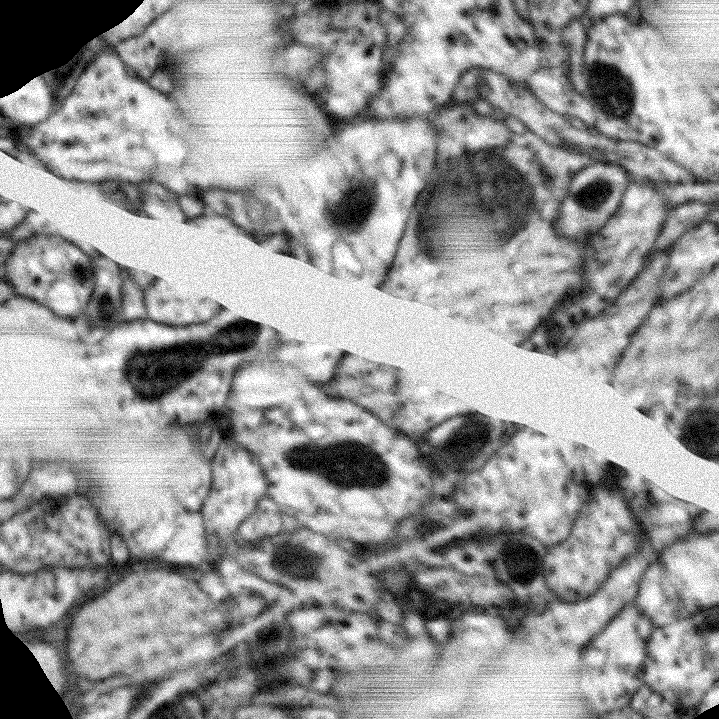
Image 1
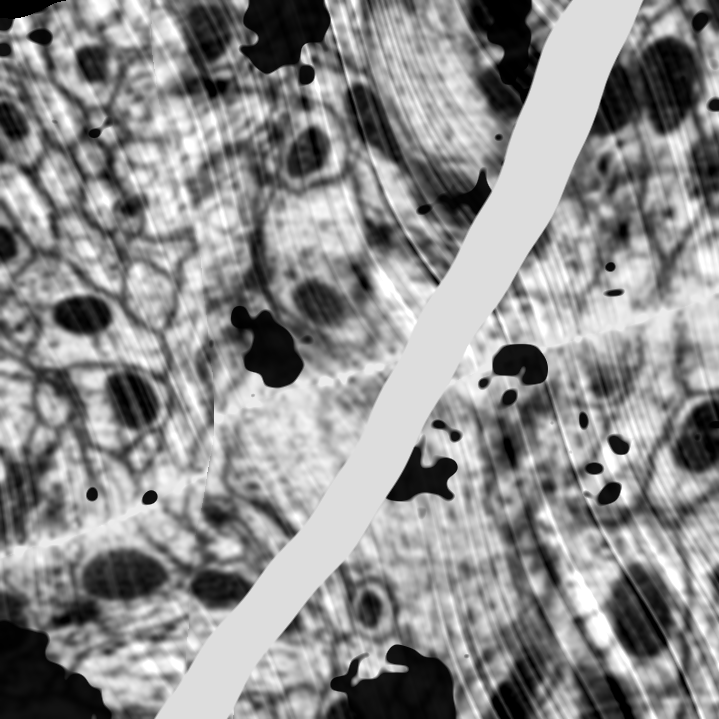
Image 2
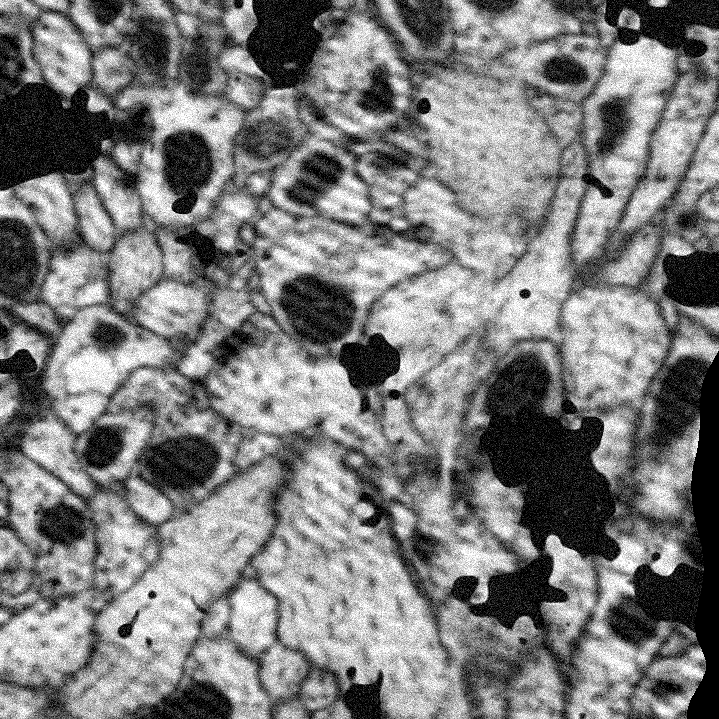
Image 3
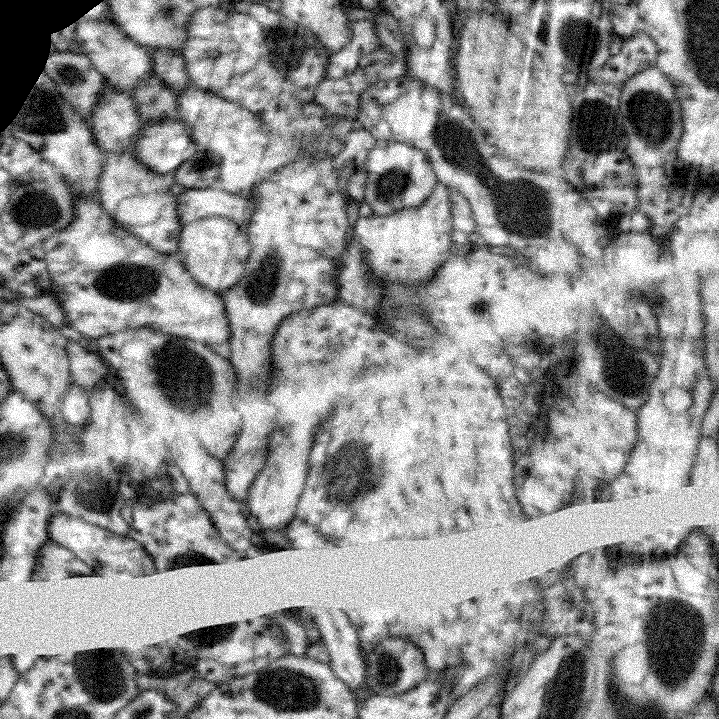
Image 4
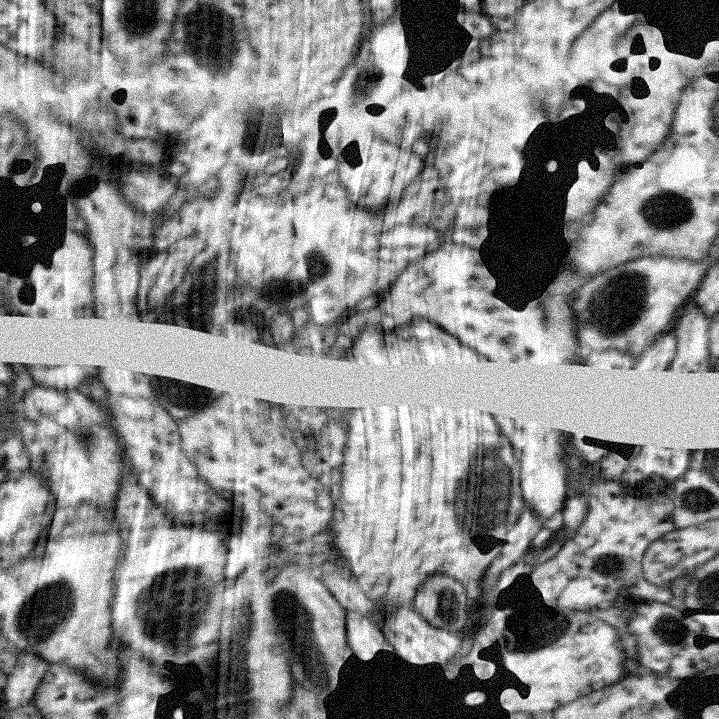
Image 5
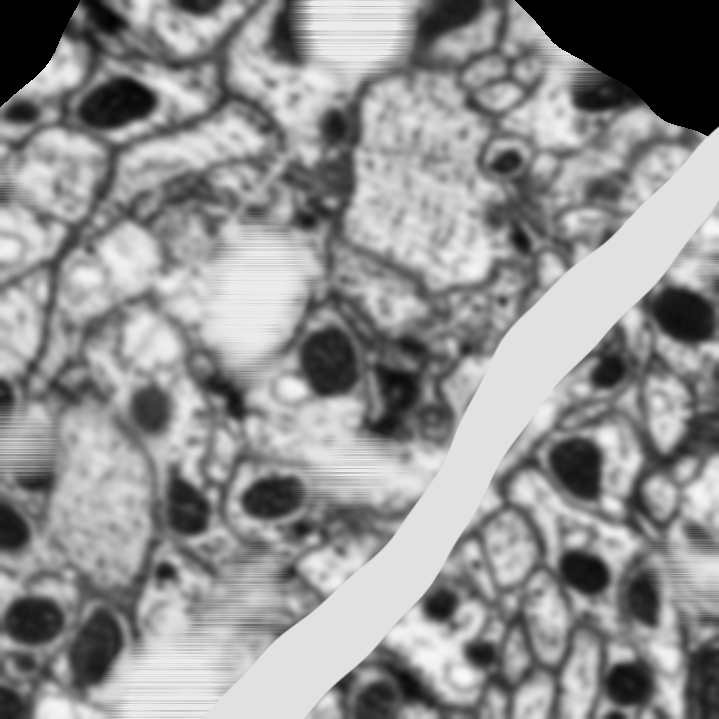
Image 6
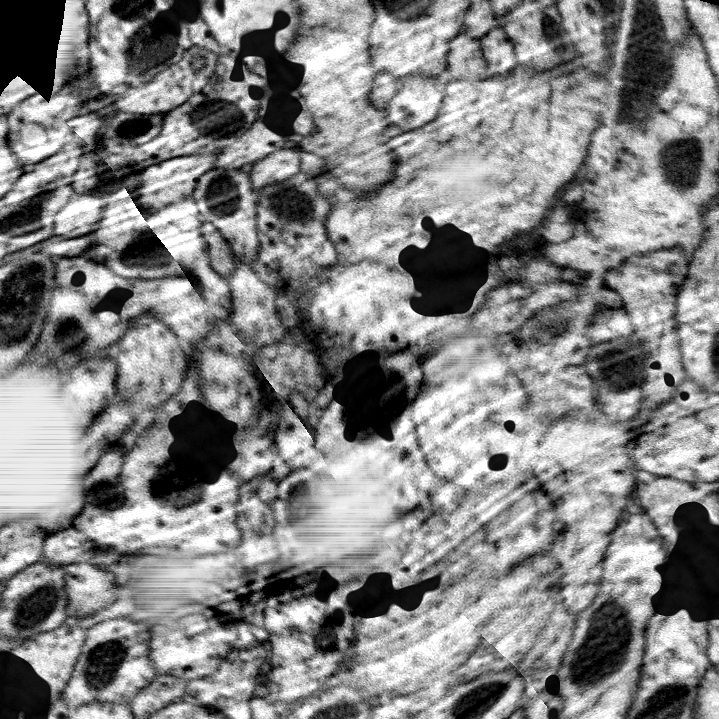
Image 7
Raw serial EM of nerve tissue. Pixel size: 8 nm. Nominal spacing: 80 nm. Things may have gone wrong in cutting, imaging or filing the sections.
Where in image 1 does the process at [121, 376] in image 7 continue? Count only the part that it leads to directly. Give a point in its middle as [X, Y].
[177, 299]

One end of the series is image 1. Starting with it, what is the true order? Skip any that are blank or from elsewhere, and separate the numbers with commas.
1, 5, 4, 2, 6, 7, 3

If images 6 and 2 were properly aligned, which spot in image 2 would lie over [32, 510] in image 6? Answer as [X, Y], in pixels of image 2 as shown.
[485, 51]

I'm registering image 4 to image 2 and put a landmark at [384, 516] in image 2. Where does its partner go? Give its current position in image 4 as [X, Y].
[407, 488]

